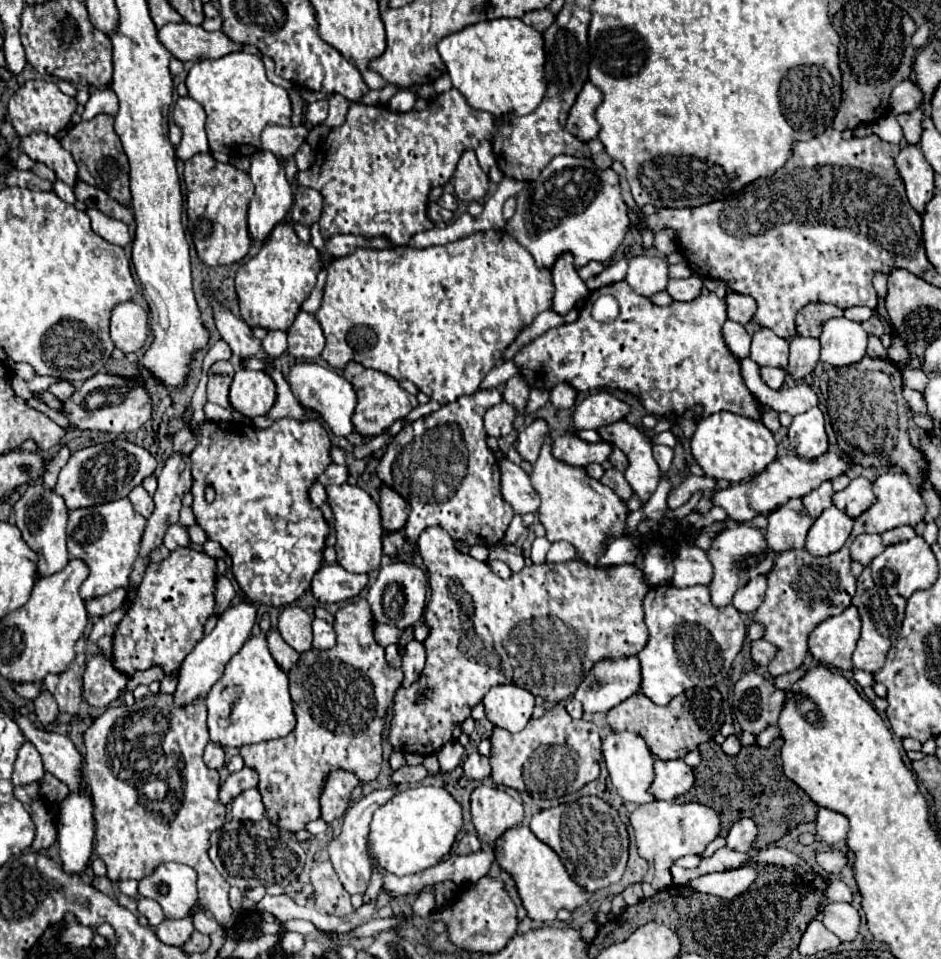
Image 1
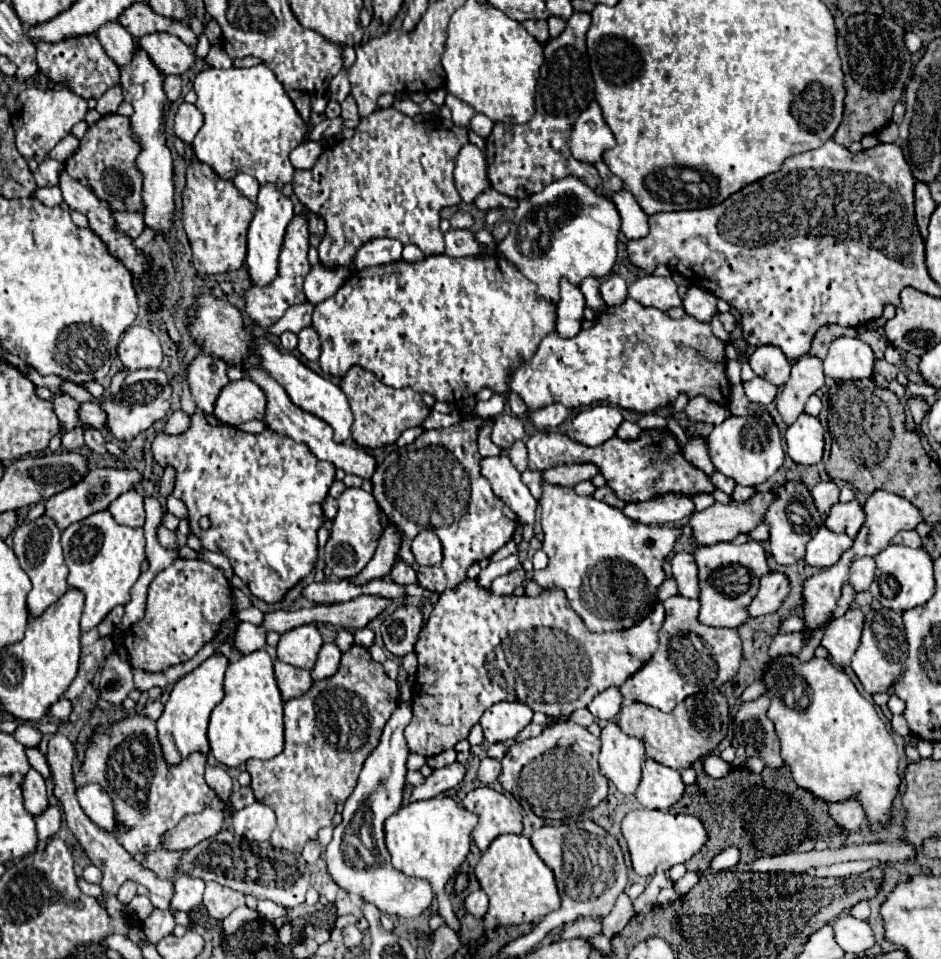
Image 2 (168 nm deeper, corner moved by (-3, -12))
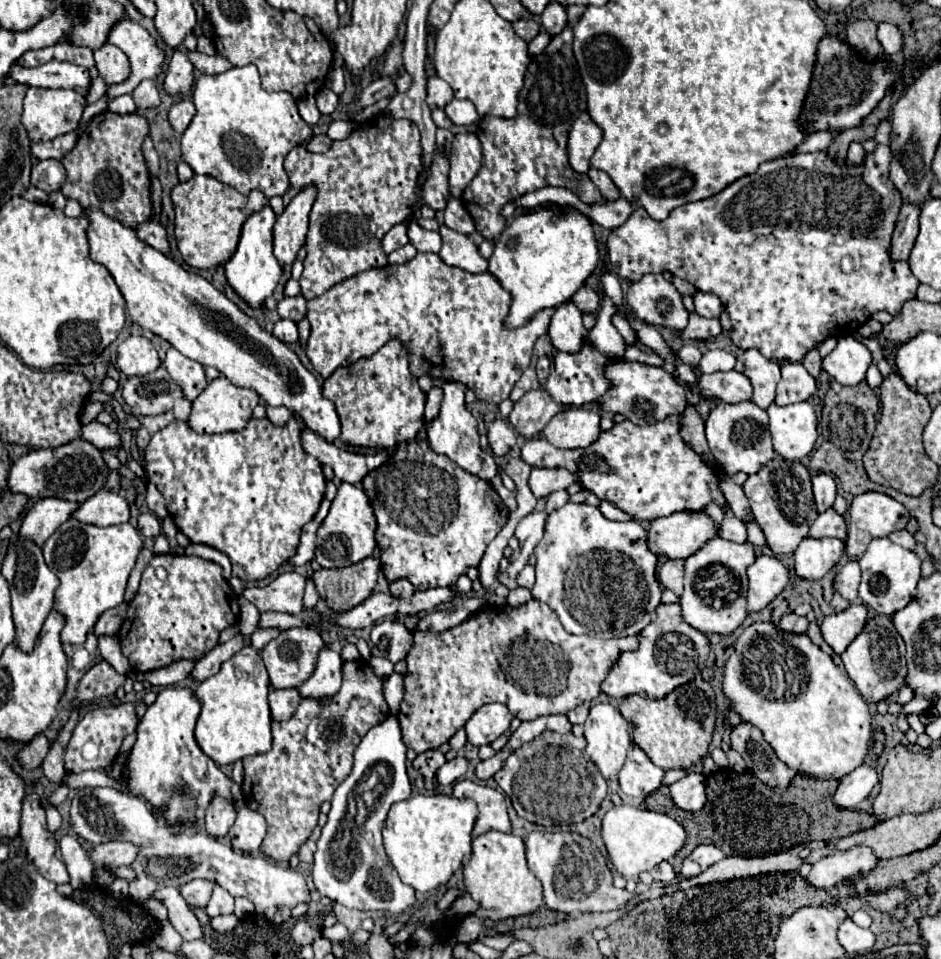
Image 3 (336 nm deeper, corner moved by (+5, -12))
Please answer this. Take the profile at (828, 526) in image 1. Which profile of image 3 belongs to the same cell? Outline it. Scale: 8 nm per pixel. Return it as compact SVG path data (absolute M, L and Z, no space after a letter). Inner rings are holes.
M805 538L795 550L795 572L807 580L823 578L843 556L845 542L839 538Z

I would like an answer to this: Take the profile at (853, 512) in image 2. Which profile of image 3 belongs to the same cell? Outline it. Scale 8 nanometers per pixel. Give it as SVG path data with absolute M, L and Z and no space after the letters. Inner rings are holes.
M829 508L827 512L823 512L823 514L817 516L817 520L813 522L813 526L811 526L811 530L809 530L809 536L813 536L813 538L833 536L833 538L845 540L845 538L847 538L845 518L843 518L841 514L837 514L835 508Z

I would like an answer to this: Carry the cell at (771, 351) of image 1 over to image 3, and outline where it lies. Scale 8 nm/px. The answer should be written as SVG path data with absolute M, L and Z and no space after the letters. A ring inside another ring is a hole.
M745 350L737 356L735 370L745 374L753 384L753 402L761 408L767 408L775 400L775 388L781 378L779 364L767 360L759 350Z

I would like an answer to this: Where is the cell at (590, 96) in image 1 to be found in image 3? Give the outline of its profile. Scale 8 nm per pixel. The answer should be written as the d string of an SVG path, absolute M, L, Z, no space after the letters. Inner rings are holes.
M583 112L573 122L567 140L567 152L569 152L569 164L575 172L589 170L589 160L595 154L601 138L603 138L603 130L591 120L587 112Z

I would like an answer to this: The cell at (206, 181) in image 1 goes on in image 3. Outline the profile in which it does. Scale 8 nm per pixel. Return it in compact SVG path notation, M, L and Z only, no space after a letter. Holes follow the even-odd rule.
M193 176L171 190L175 206L175 238L183 260L191 268L207 270L225 264L237 250L241 226L247 218L247 198L211 176Z

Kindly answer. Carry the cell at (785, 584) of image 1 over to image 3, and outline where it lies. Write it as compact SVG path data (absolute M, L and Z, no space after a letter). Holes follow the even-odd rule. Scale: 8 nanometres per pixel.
M865 492L853 498L849 506L849 534L845 542L845 552L849 558L859 558L875 538L889 536L895 530L903 530L909 522L909 512L897 500L881 494L881 492Z

